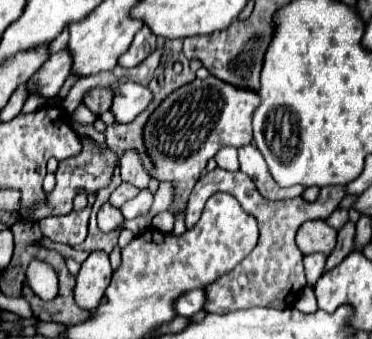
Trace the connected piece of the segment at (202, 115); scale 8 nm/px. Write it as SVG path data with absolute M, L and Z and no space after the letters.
M208 76L206 80L194 80L178 90L174 90L162 104L150 114L144 126L144 146L154 164L150 178L158 182L170 182L174 186L174 202L170 204L170 214L180 214L186 210L188 196L198 182L208 160L224 146L242 148L252 144L252 114L258 108L260 98L256 92L246 92L244 88L230 88L222 80Z

